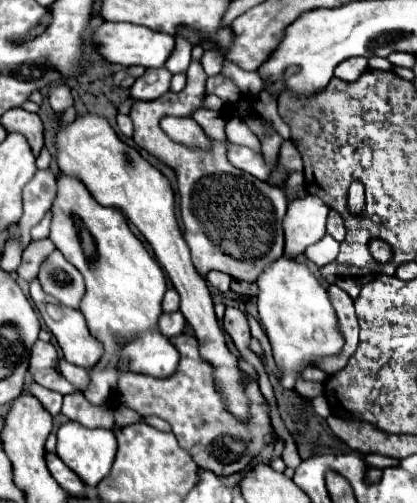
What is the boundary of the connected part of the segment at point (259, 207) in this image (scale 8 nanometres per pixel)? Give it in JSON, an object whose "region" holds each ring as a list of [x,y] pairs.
{"region":[[[193,59],[187,71],[187,87],[181,93],[167,91],[157,101],[135,103],[129,115],[135,125],[133,141],[161,163],[171,167],[177,175],[183,239],[189,245],[195,269],[201,275],[217,269],[237,281],[253,283],[265,265],[283,255],[285,241],[281,221],[289,205],[285,191],[257,181],[253,175],[233,167],[227,159],[227,145],[223,141],[211,141],[209,149],[195,149],[173,141],[159,125],[163,117],[191,117],[193,111],[203,109],[205,79],[207,75],[201,63]]]}

